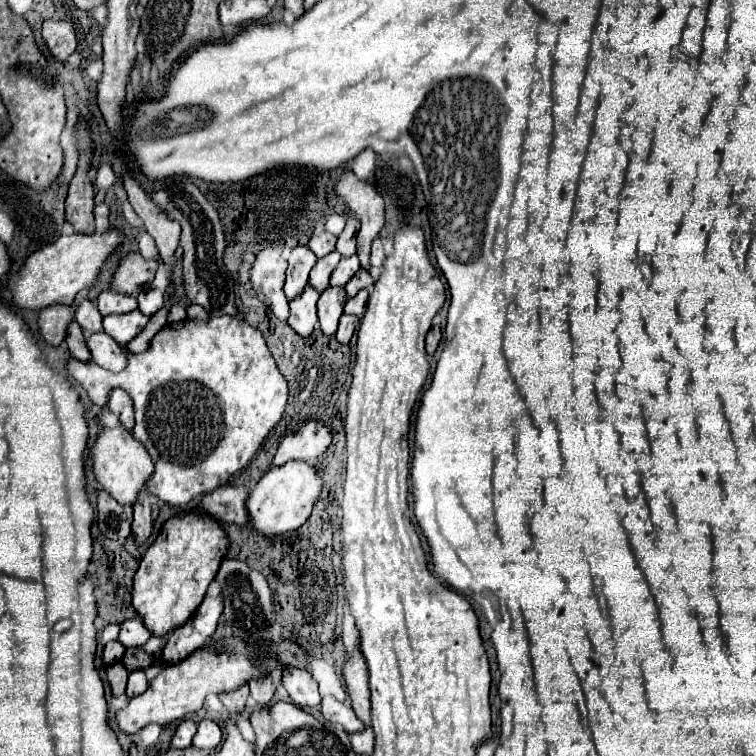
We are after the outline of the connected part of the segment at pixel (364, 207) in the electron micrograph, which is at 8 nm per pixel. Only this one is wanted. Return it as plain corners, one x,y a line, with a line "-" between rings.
344,172
336,184
336,192
346,200
350,210
360,220
358,240
358,258
362,268
370,270
370,244
384,226
384,200
374,190
372,184
358,180
352,172

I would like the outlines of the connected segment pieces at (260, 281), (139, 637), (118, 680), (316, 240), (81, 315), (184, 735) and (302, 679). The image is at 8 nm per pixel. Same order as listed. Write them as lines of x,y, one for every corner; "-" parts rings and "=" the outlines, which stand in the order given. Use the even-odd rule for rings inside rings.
270,244
256,254
256,260
250,268
250,282
256,290
256,296
270,306
278,320
288,318
288,298
284,294
284,272
286,258
284,248
278,244
=
132,618
132,620
124,620
120,624
120,636
118,642
126,648
130,646
142,646
152,634
146,630
146,626
142,624
140,618
=
116,662
116,664
112,664
112,666
106,668
106,678
110,682
110,690
112,690
114,698
120,696
120,694
124,694
128,672
126,672
126,668
120,662
=
322,230
322,232
312,234
312,238
310,238
310,242
308,242
308,248
310,248
318,258
322,258
322,256
326,256
326,254
330,254
330,252
334,250
334,244
336,244
336,236
330,234
330,232
326,232
326,230
=
88,298
78,300
74,318
76,318
76,322
82,326
82,330
86,334
92,334
92,332
100,332
102,330
102,314
98,312
98,308
=
182,720
174,732
172,748
188,748
192,742
192,736
196,732
196,724
192,720
=
284,668
282,684
288,690
292,704
300,708
318,708
320,706
320,692
316,680
304,668

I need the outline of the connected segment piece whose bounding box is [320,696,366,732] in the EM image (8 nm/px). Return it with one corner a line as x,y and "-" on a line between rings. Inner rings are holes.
324,696
322,698
322,716
330,724
340,724
346,732
362,732
366,726
364,722
354,714
354,710
342,702
338,702
334,696

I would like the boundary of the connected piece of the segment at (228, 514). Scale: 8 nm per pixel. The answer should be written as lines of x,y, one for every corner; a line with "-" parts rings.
220,486
214,492
204,494
202,500
198,502
196,510
202,514
206,512
206,514
214,516
216,520
234,522
234,524
244,526
248,520
246,506
244,506
246,496
248,496
248,492
242,486
238,486
238,488
236,486

